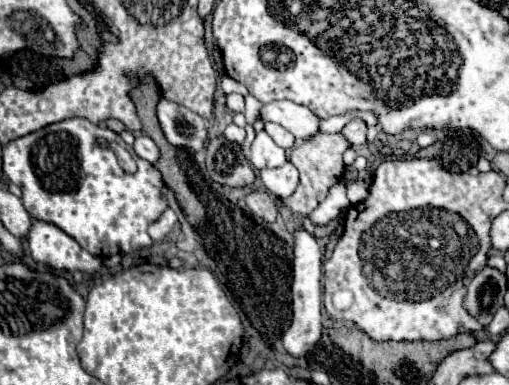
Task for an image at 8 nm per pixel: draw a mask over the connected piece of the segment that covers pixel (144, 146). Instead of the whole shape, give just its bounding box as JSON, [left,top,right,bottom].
[134,135,160,165]

